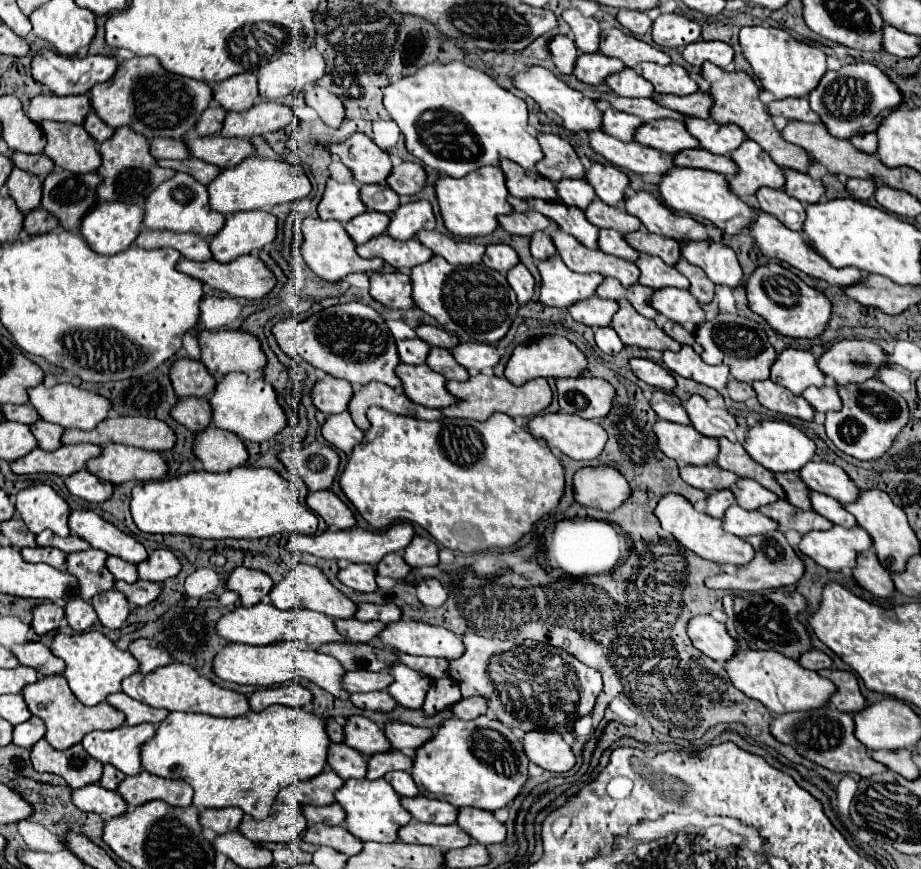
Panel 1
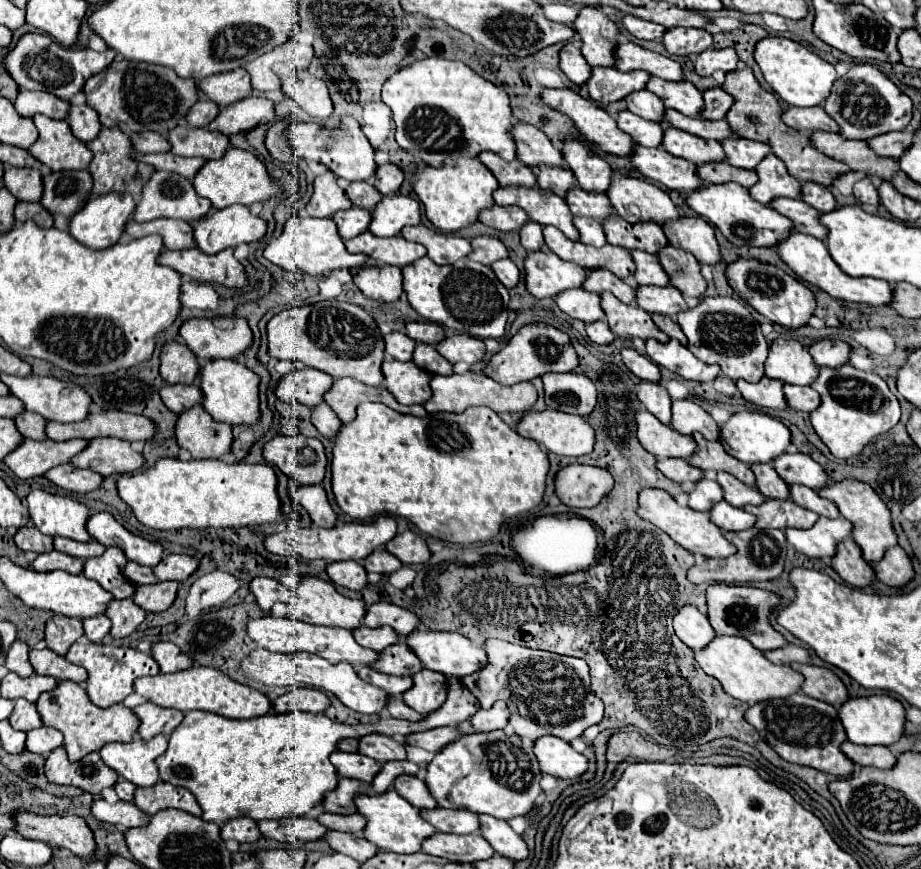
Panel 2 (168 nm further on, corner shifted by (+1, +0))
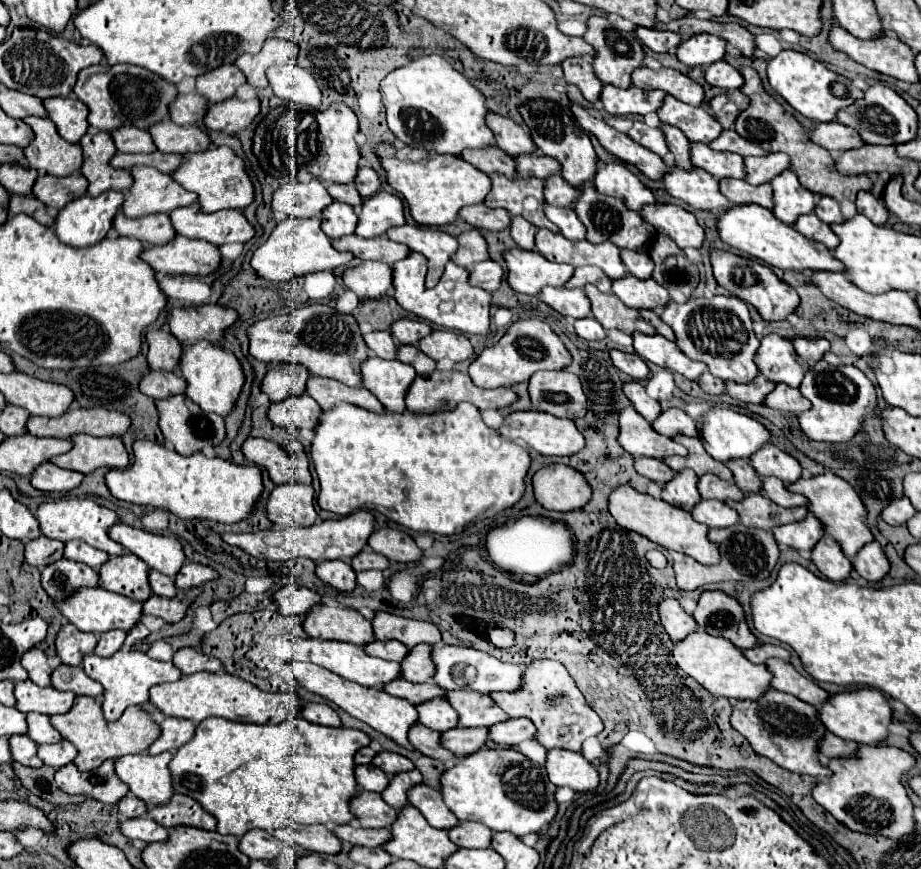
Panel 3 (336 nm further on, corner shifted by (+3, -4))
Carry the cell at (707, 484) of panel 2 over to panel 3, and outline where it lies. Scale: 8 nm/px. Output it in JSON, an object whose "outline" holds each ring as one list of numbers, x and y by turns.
{"outline":[[687,468,677,472,673,476,673,480,663,484,661,498,669,504,691,510,701,500,701,494,697,490,697,474,693,470,687,470]]}

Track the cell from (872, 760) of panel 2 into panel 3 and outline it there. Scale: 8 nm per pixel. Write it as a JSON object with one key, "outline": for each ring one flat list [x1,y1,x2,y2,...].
{"outline":[[825,732,825,736,817,742,817,750,823,758,839,758,839,756,853,756,857,750,855,742,841,740,831,732]]}

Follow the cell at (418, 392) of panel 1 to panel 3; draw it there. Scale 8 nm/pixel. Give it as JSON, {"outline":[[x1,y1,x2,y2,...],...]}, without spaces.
{"outline":[[367,358,361,362,363,386,383,404,389,412,405,410,405,390,415,378,415,370,399,360]]}

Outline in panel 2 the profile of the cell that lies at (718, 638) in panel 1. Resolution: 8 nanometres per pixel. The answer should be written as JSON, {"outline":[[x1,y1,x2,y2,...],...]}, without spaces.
{"outline":[[683,606,673,620,673,628,675,628,675,634,691,650,697,650,697,652,701,652,717,636,709,618,701,614,695,606]]}

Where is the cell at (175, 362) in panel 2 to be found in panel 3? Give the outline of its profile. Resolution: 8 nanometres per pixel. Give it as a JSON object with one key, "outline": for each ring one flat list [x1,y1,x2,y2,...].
{"outline":[[167,326,159,330,147,330,147,362,151,370,167,370,173,372,179,366,179,358,183,352,181,342,167,330]]}

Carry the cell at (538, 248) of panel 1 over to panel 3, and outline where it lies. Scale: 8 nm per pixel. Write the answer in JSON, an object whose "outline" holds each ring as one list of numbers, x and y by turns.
{"outline":[[513,216,509,228,511,228,511,238,515,240,515,244,519,248,535,250,535,232,537,232,537,228,531,222,527,222,521,216]]}

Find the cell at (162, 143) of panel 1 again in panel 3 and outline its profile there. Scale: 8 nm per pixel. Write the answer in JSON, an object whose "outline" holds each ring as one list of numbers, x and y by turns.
{"outline":[[121,126,111,132,111,138,119,152,131,152,131,154,147,154,155,150,155,144,147,130,139,130,135,126]]}

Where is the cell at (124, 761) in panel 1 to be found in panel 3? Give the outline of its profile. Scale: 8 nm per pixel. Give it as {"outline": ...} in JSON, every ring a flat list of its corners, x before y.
{"outline":[[173,752,159,756,135,754,125,756,115,762,117,776,131,788,131,792,141,798,147,806,161,806,171,800,175,794,171,788,169,762]]}

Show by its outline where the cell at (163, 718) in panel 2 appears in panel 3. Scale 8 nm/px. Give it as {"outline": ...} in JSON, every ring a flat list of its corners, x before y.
{"outline":[[167,718,161,726,161,738,149,746,149,754,161,754,161,752,175,752,183,744,187,744,195,734,195,724,191,720,181,718]]}

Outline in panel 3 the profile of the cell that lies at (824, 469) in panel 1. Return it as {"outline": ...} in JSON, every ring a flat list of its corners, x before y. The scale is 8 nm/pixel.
{"outline":[[767,444,763,448,759,448,751,458,749,458,753,470,757,474,761,474,761,478,765,476,775,476,779,480,783,480,785,484,789,482,797,482,801,476,801,466,799,462,785,454,783,450,779,450,773,444]]}

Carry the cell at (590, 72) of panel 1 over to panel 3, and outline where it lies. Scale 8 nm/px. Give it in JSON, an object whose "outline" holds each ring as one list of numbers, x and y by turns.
{"outline":[[605,86,601,94,603,108,609,114,615,116,627,116,627,114,649,114,657,112,663,106,665,92,661,90,641,90,637,86,631,86,629,90,617,90,615,86]]}

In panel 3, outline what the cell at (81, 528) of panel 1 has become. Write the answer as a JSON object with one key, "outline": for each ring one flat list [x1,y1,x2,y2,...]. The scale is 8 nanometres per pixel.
{"outline":[[117,524,109,532,115,542,123,542,123,546,139,556,149,568,159,570,163,574,175,576,185,564,185,552,181,542,175,536,151,534,147,530,139,530,127,524]]}

